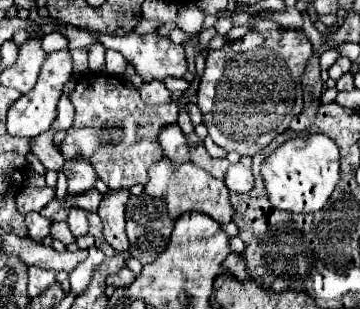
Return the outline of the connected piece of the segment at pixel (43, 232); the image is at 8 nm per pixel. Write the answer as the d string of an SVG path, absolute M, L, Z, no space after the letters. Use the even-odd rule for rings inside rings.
M28 212L26 214L26 226L28 226L28 236L36 242L46 238L50 234L50 220L44 218L40 212Z

